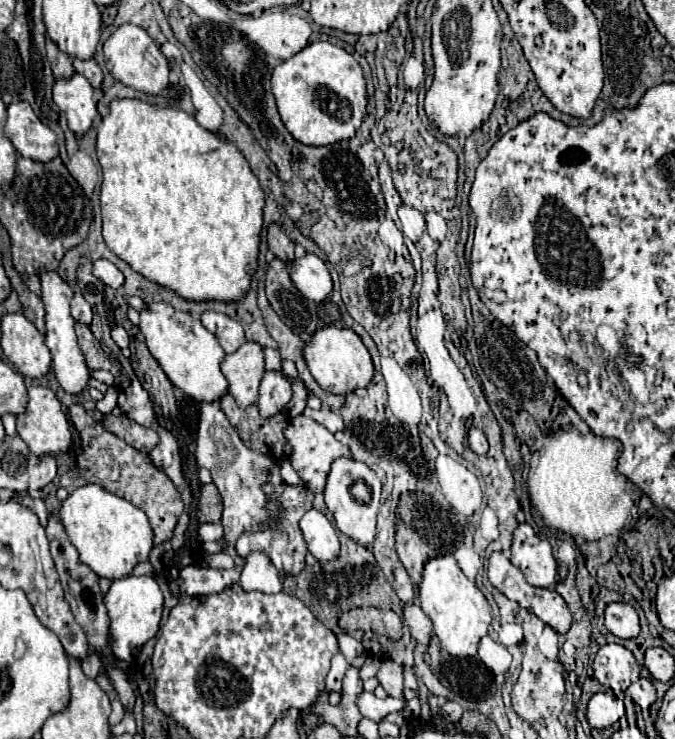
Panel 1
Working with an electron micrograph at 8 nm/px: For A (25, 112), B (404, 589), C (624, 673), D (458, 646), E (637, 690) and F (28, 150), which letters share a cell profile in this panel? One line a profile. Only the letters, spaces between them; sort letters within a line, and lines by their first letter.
A F
B
C
D
E

